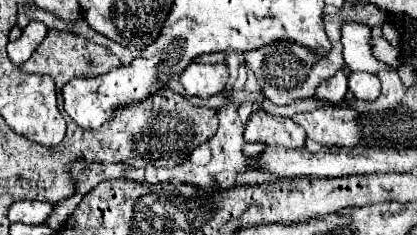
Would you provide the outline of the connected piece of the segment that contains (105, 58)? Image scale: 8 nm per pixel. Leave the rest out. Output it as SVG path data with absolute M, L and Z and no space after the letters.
M48 30L46 38L36 48L36 52L32 54L32 58L28 62L24 62L20 68L26 70L26 72L36 72L36 74L48 74L48 76L52 76L54 82L56 82L58 96L62 96L60 94L62 86L66 82L70 82L72 78L76 78L76 76L84 76L84 78L88 78L88 76L100 76L100 74L106 74L108 68L116 68L116 66L120 66L120 60L108 48L98 46L92 40L80 38L80 36L70 34L70 32Z

